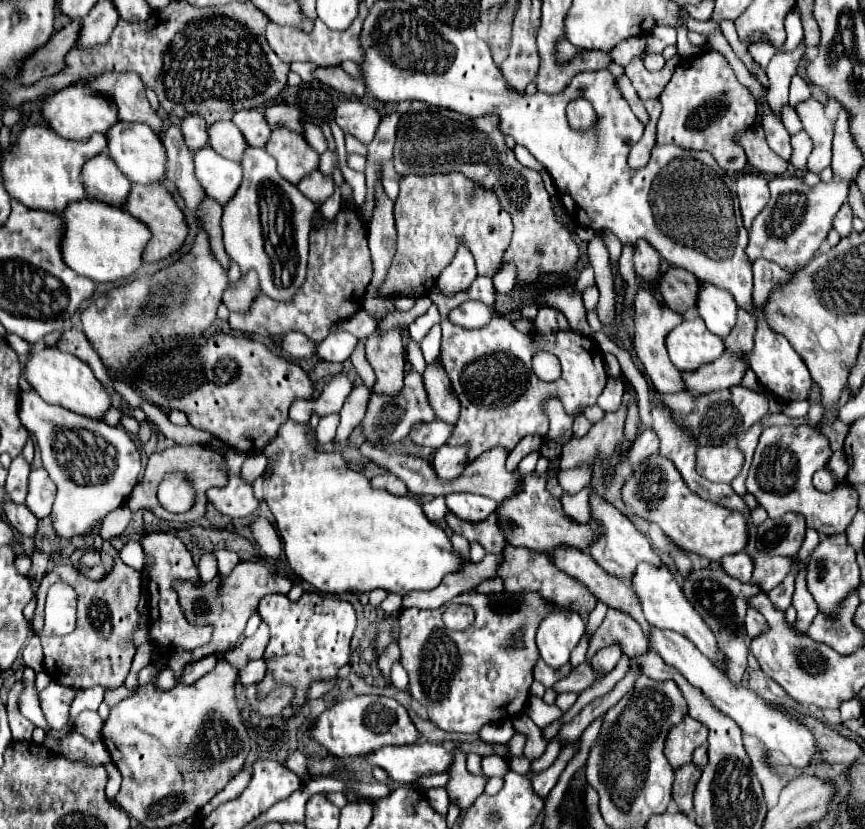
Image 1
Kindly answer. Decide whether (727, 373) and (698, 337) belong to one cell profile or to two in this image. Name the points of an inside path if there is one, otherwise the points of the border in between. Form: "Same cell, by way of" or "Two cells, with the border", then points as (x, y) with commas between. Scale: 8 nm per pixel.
Two cells, with the border (681, 371), (698, 371), (699, 368), (706, 367), (707, 364), (715, 363), (715, 360), (718, 360), (723, 355), (724, 351)

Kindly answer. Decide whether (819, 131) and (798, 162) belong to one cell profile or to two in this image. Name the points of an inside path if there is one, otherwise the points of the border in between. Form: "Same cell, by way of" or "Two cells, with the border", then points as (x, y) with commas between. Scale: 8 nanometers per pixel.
Two cells, with the border (803, 129), (805, 129), (809, 133), (809, 136), (813, 141), (813, 151), (809, 156), (805, 170)

